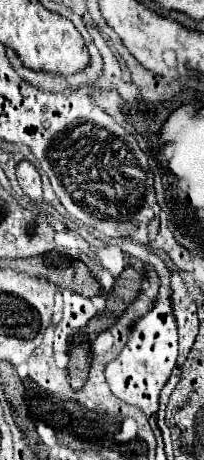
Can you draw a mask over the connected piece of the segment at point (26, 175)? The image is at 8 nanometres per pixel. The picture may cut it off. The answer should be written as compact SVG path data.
M23 160L17 164L17 182L21 186L21 190L31 198L31 200L39 200L41 198L41 178L37 168Z

